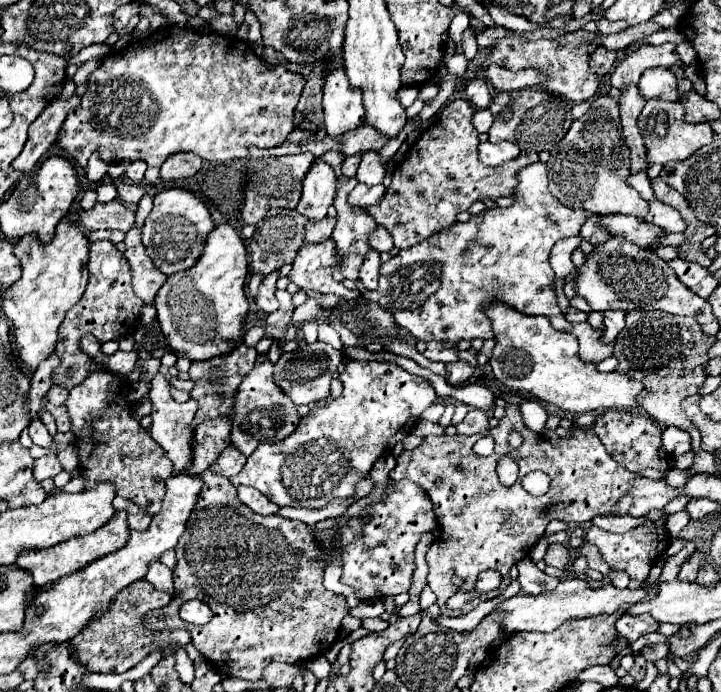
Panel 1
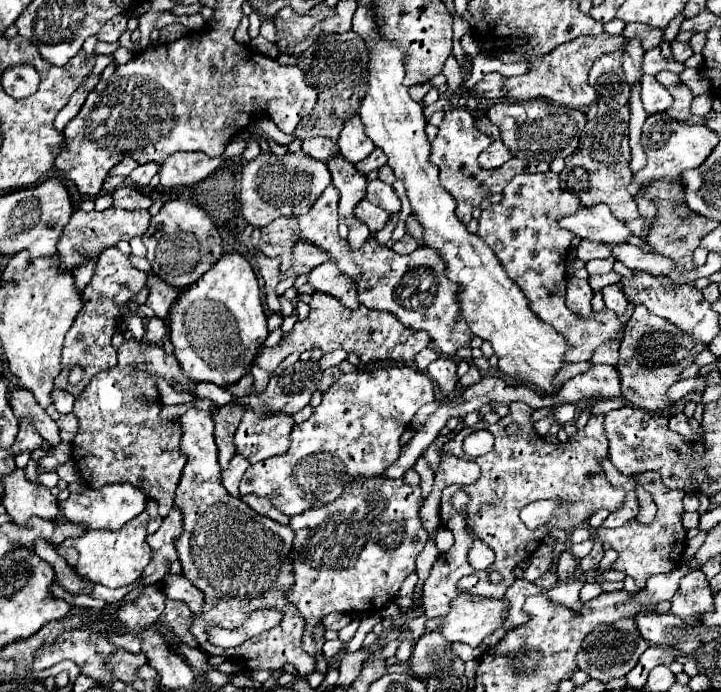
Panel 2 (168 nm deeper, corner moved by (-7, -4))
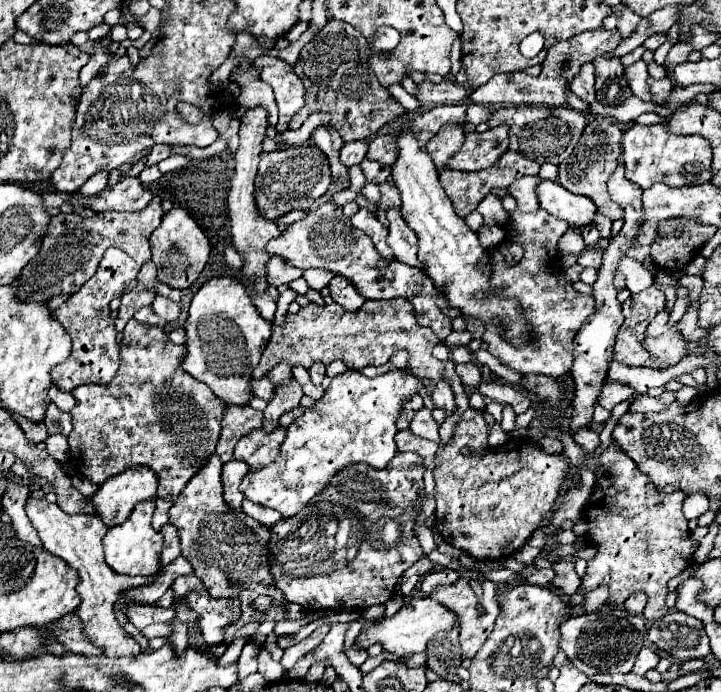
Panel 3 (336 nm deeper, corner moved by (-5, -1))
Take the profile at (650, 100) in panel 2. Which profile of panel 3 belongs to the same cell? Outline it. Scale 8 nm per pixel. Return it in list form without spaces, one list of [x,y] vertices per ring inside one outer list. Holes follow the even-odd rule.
[[[643,60],[631,64],[629,68],[625,68],[625,76],[627,76],[627,82],[633,90],[633,96],[637,96],[639,100],[645,100],[649,102],[651,100],[651,92],[649,92],[649,86],[647,86],[647,64]]]

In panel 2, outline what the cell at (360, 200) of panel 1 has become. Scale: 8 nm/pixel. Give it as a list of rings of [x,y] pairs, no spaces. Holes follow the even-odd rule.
[[[361,199],[361,201],[357,203],[357,207],[355,207],[355,215],[357,215],[359,221],[363,221],[363,223],[371,229],[371,233],[381,231],[381,229],[385,227],[387,219],[389,219],[389,215],[387,215],[383,209],[379,209],[377,205],[369,203],[367,199]]]

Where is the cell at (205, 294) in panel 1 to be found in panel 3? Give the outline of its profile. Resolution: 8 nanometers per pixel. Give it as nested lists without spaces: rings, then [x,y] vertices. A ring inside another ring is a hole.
[[[213,276],[191,300],[185,320],[185,356],[181,368],[193,378],[205,382],[225,404],[247,404],[251,392],[251,372],[255,370],[265,344],[271,338],[273,324],[259,316],[247,286],[233,276]]]

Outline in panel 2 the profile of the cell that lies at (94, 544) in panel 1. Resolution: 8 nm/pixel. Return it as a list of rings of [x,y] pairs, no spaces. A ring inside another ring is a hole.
[[[143,511],[141,515],[137,515],[135,519],[131,519],[117,531],[87,531],[83,537],[69,539],[63,545],[75,547],[79,551],[77,573],[83,579],[117,589],[117,587],[131,585],[133,581],[137,581],[151,559],[151,547],[145,541],[147,521],[149,521],[149,515]]]

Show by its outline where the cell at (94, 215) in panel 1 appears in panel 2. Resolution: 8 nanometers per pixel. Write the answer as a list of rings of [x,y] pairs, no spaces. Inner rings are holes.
[[[107,209],[107,211],[75,211],[71,221],[65,225],[61,239],[57,241],[57,255],[61,263],[61,271],[75,271],[83,265],[83,259],[99,257],[107,247],[115,247],[119,241],[129,241],[133,237],[143,237],[147,225],[151,221],[149,211],[123,211],[123,209]]]

